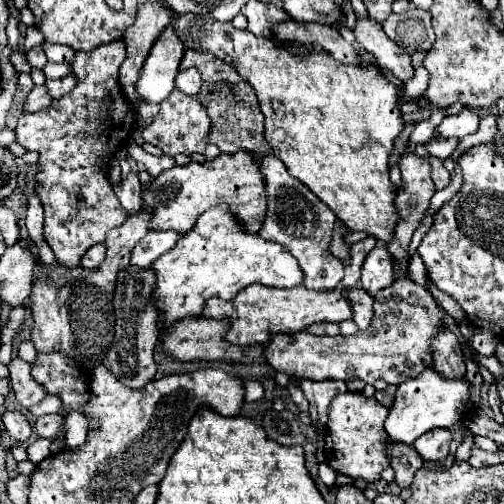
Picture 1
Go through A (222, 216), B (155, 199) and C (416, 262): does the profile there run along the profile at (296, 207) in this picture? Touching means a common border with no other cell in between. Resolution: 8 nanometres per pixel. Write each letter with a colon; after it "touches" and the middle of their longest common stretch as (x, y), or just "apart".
A: touches (289, 250)
B: touches (266, 194)
C: apart

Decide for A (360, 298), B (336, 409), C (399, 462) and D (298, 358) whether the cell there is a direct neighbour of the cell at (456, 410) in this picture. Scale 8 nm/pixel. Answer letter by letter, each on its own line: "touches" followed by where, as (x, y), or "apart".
A: apart
B: touches (384, 425)
C: touches (401, 442)
D: touches (415, 377)

